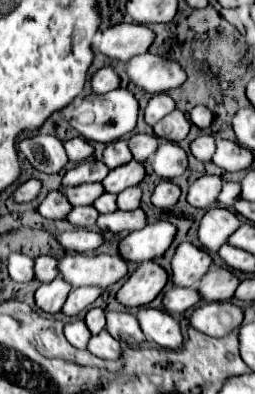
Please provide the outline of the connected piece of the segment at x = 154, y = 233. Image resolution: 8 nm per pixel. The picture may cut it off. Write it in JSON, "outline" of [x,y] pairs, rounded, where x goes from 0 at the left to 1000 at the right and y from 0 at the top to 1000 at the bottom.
{"outline":[[[612,558],[549,584],[510,589],[471,609],[471,650],[518,665],[573,665],[635,650],[690,594],[690,574],[651,558]]]}

